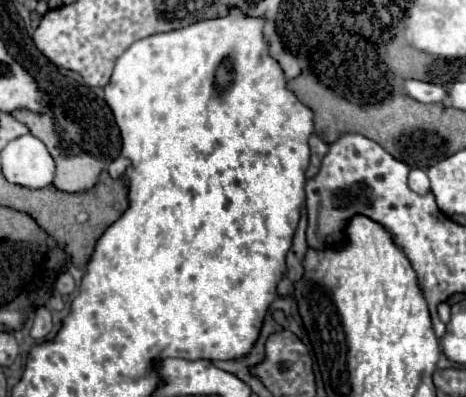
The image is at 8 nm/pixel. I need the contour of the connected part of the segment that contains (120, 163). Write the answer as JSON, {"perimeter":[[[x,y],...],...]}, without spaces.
{"perimeter":[[[116,158],[110,166],[108,166],[108,174],[112,176],[112,178],[120,178],[124,172],[126,172],[126,168],[130,166],[130,160],[128,158]]]}

